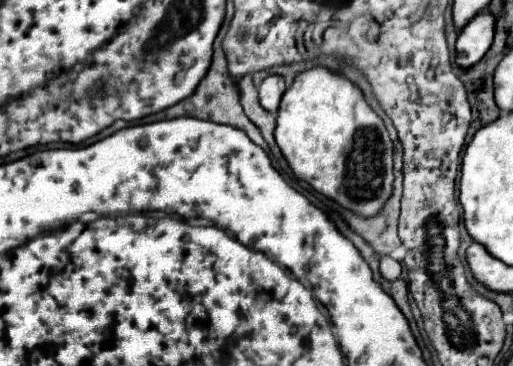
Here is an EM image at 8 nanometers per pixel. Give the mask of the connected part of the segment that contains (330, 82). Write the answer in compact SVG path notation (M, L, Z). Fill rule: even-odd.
M326 66L300 72L282 96L276 144L292 172L346 210L372 216L392 194L392 140L362 90Z

